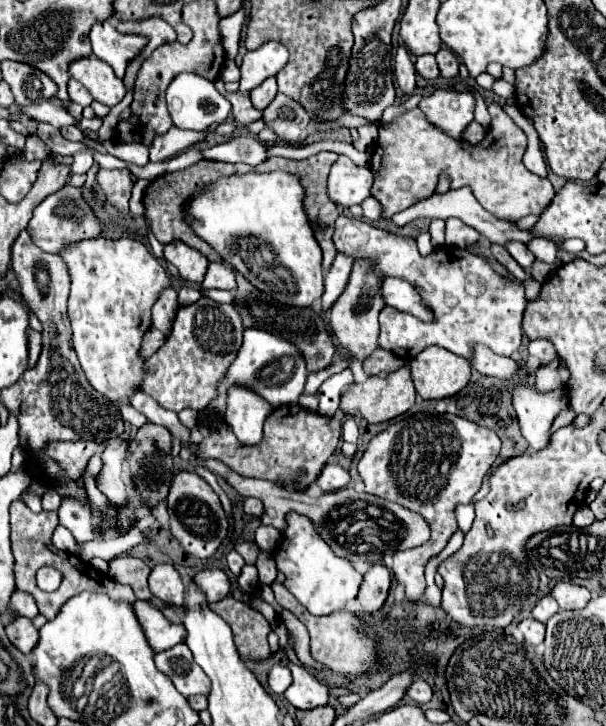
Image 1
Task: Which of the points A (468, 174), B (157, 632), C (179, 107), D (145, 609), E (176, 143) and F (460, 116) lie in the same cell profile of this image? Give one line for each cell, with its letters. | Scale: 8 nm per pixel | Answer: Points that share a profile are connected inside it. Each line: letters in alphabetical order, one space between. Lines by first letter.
A
B D
C
E
F

